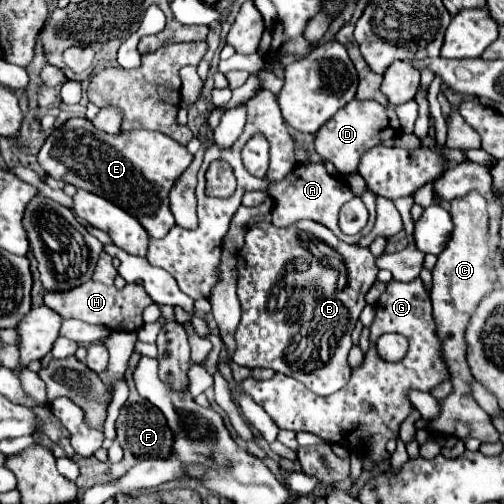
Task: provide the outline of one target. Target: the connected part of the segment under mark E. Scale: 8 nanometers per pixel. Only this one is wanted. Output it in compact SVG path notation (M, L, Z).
M71 117L47 137L37 161L49 177L87 189L127 209L147 229L149 237L159 239L175 225L167 193L173 181L191 165L193 155L175 139L157 131L121 131L107 135L95 129L89 119Z

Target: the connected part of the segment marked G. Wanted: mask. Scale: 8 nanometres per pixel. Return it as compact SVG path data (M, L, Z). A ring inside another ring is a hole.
M421 279L411 283L389 281L387 291L377 303L377 315L371 325L371 347L363 365L353 371L347 387L328 397L321 397L303 387L303 383L289 381L287 375L275 373L267 381L249 377L243 381L243 389L271 415L279 429L307 431L319 435L325 441L351 449L365 449L371 443L371 451L365 453L363 461L363 467L369 469L373 463L389 457L385 443L397 437L401 421L411 411L407 389L429 391L433 385L449 377L447 367L439 357L439 345L441 343L435 335L435 323L431 317L431 301L423 289ZM385 333L399 333L409 339L409 351L403 361L389 363L379 357L377 339Z

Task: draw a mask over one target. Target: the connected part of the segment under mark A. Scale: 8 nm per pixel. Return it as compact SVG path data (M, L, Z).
M311 161L301 163L301 165L297 163L297 167L291 169L291 171L287 173L287 177L283 177L281 181L273 181L273 183L271 183L271 189L267 189L267 193L269 193L269 197L271 197L273 203L275 203L273 209L271 209L271 223L273 223L275 227L287 227L287 225L293 225L293 223L301 221L301 219L313 219L313 221L317 221L317 223L329 227L341 241L345 241L345 243L357 243L361 237L365 237L365 235L373 229L373 223L375 223L375 195L373 195L371 191L367 191L367 193L363 195L363 203L365 203L365 207L367 207L367 211L369 211L369 223L367 223L367 227L365 227L361 233L351 235L351 237L345 235L345 233L339 229L339 225L337 225L339 209L341 209L347 201L353 199L353 193L351 193L351 189L347 187L345 181L341 181L339 177L331 177L331 175L325 171L325 165L323 165L323 163L311 163Z

